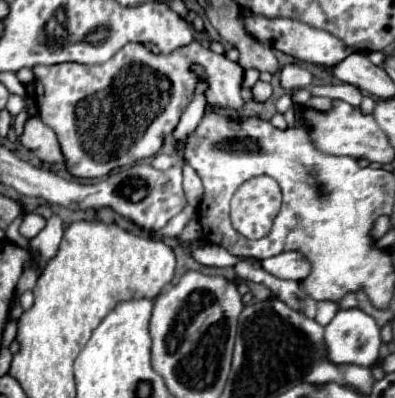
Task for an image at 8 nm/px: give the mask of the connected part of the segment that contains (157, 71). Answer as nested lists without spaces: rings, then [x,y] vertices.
[[[198,41],[170,55],[154,55],[140,43],[128,43],[102,65],[60,63],[54,67],[34,67],[38,117],[56,131],[68,173],[88,179],[104,177],[116,167],[134,165],[138,159],[146,157],[148,149],[156,149],[156,145],[146,145],[146,137],[150,137],[150,133],[156,137],[164,135],[164,125],[152,125],[160,119],[172,119],[174,133],[186,103],[190,103],[190,95],[194,95],[194,83],[198,81],[190,75],[190,63],[198,63],[206,69],[210,83],[206,97],[210,107],[238,111],[244,105],[240,97],[242,65],[230,61],[226,55],[212,53]]]

